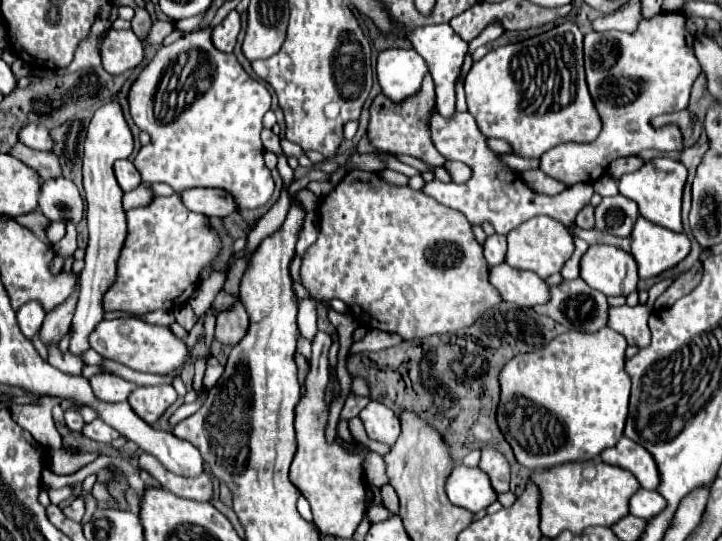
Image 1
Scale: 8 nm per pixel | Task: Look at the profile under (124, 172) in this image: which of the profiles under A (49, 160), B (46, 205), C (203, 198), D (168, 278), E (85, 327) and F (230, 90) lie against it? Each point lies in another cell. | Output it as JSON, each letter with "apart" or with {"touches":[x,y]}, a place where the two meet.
{"A":"apart","B":"apart","C":"apart","D":"apart","E":{"touches":[115,176]},"F":{"touches":[140,178]}}

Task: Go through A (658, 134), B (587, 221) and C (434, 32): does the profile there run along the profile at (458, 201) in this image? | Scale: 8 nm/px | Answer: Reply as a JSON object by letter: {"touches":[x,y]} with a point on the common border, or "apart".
{"A":{"touches":[579,182]},"B":{"touches":[578,212]},"C":{"touches":[443,116]}}

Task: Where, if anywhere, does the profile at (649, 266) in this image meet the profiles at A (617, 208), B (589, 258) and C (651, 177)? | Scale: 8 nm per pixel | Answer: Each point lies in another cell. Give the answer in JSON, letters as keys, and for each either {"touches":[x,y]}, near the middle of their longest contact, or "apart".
{"A":{"touches":[633,226]},"B":{"touches":[636,263]},"C":{"touches":[660,225]}}

